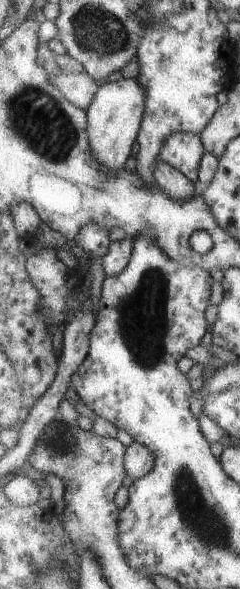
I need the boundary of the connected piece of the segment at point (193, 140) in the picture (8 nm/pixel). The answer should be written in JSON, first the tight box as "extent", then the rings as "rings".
{"extent":[160,132,205,184],"rings":[[[175,132],[165,140],[160,157],[197,184],[200,181],[200,165],[205,152],[201,134]]]}

